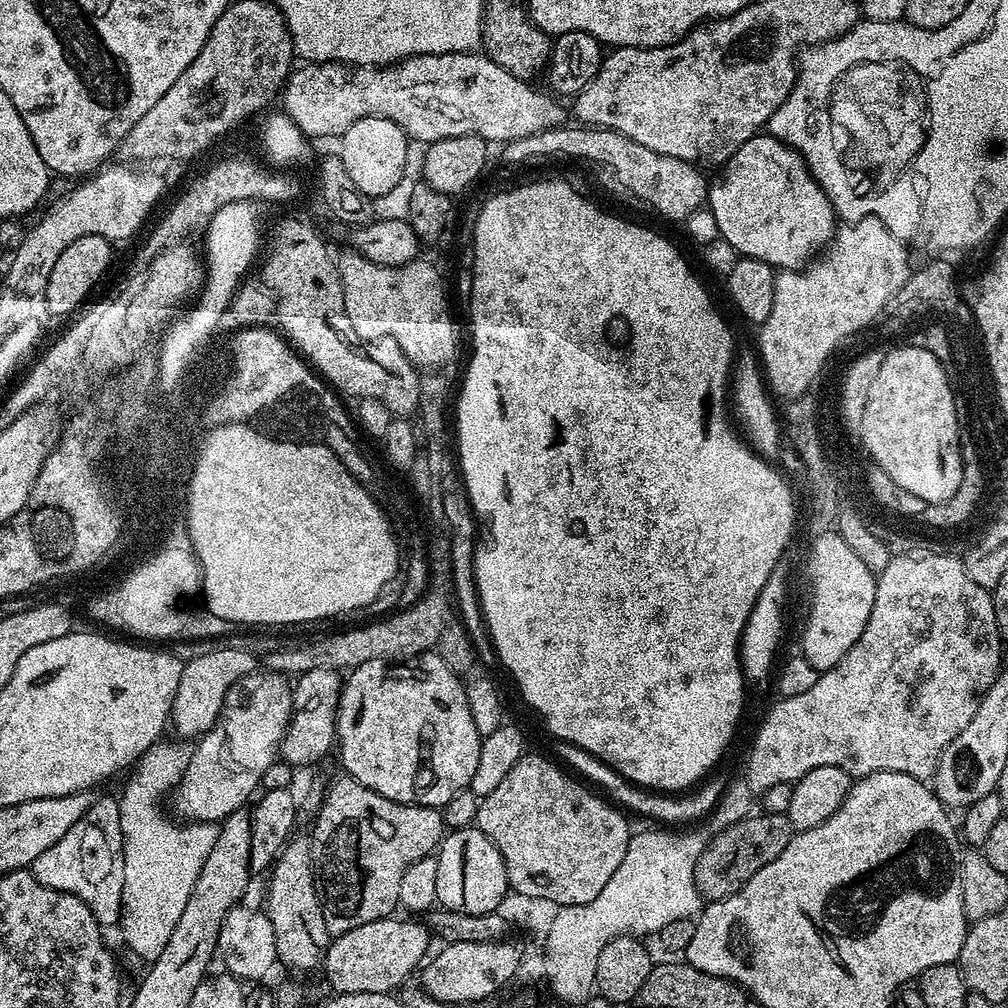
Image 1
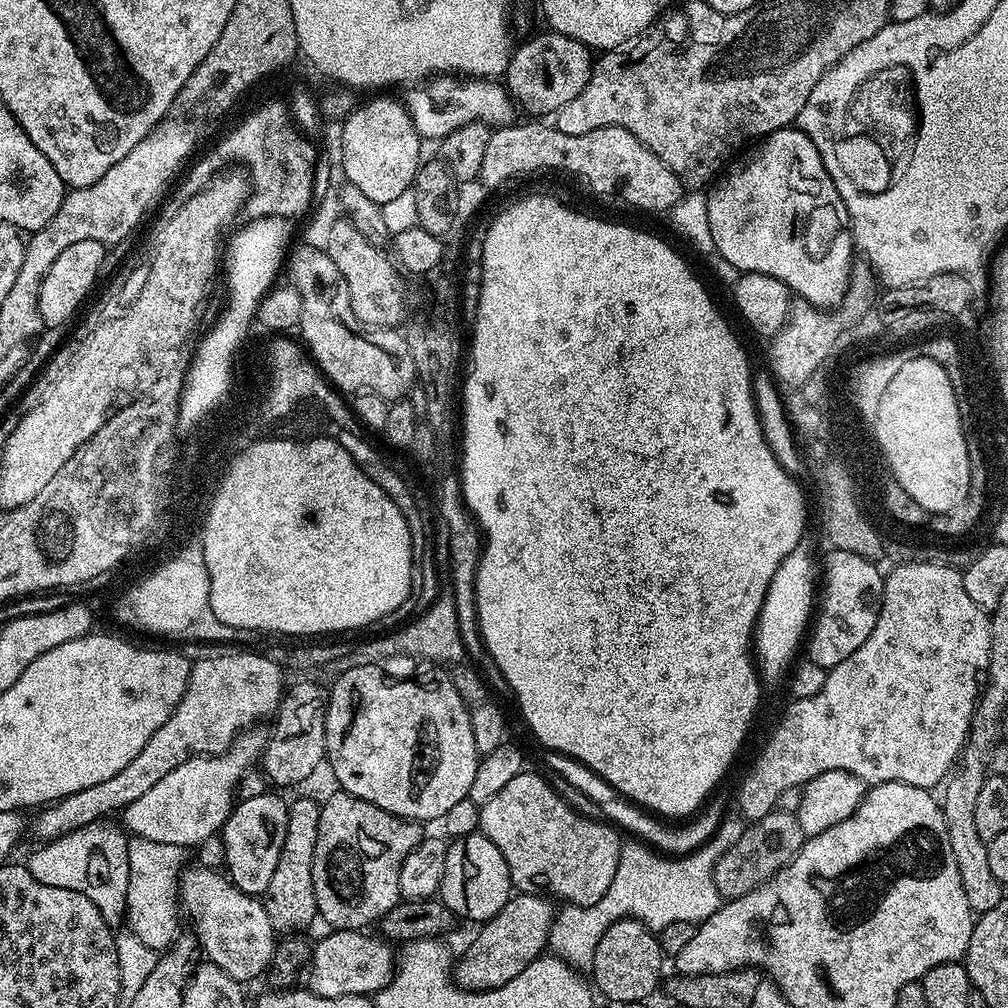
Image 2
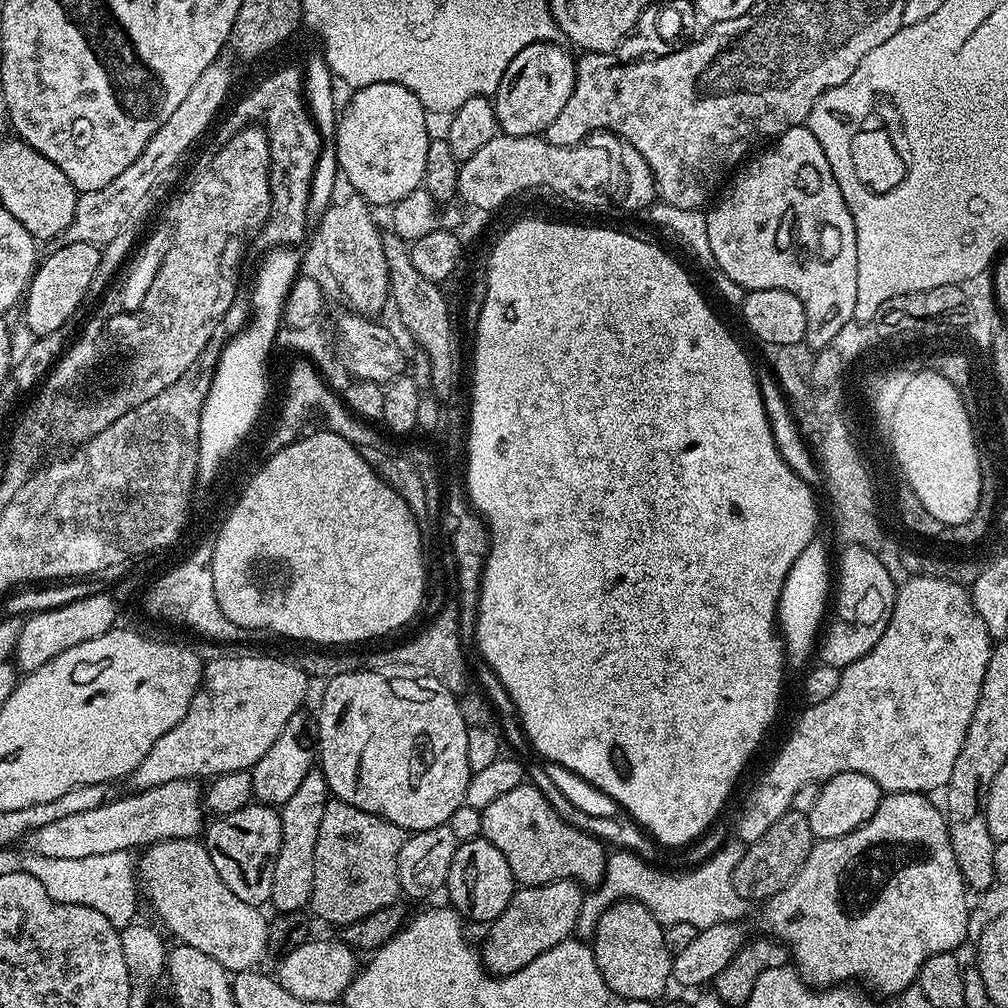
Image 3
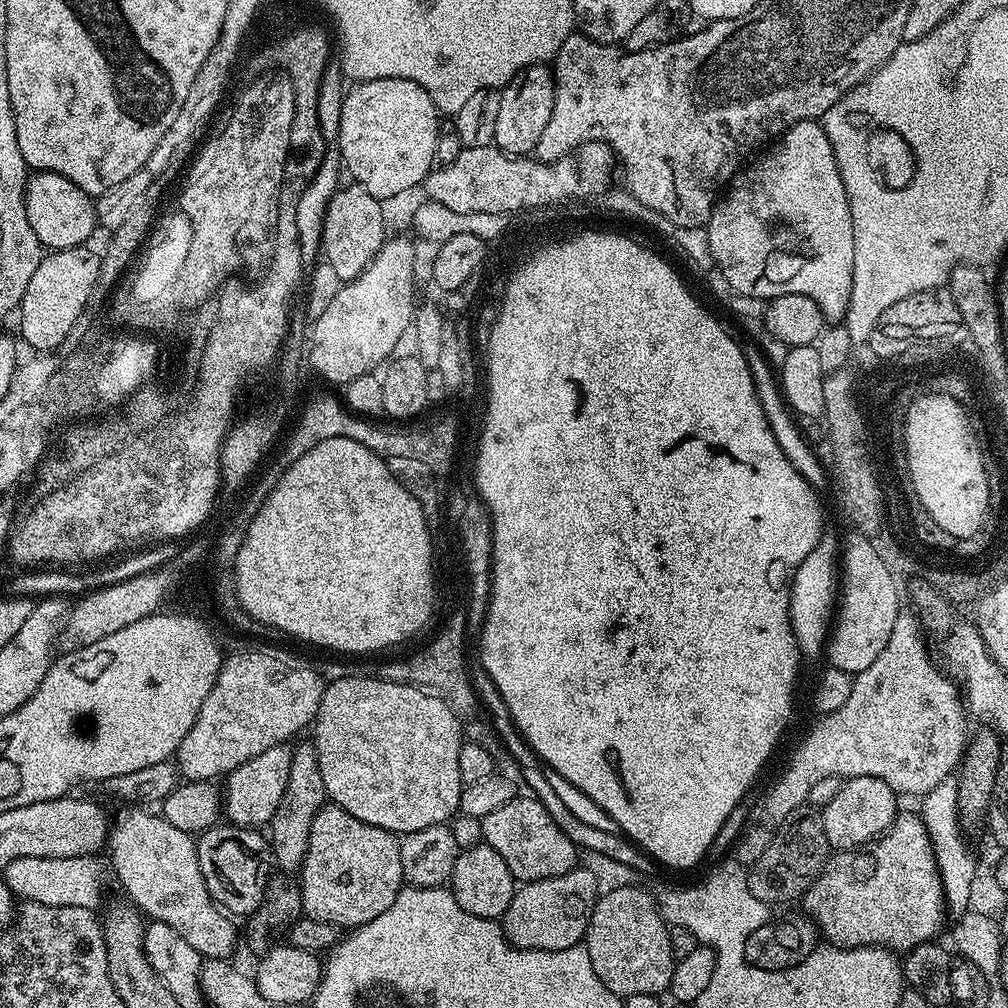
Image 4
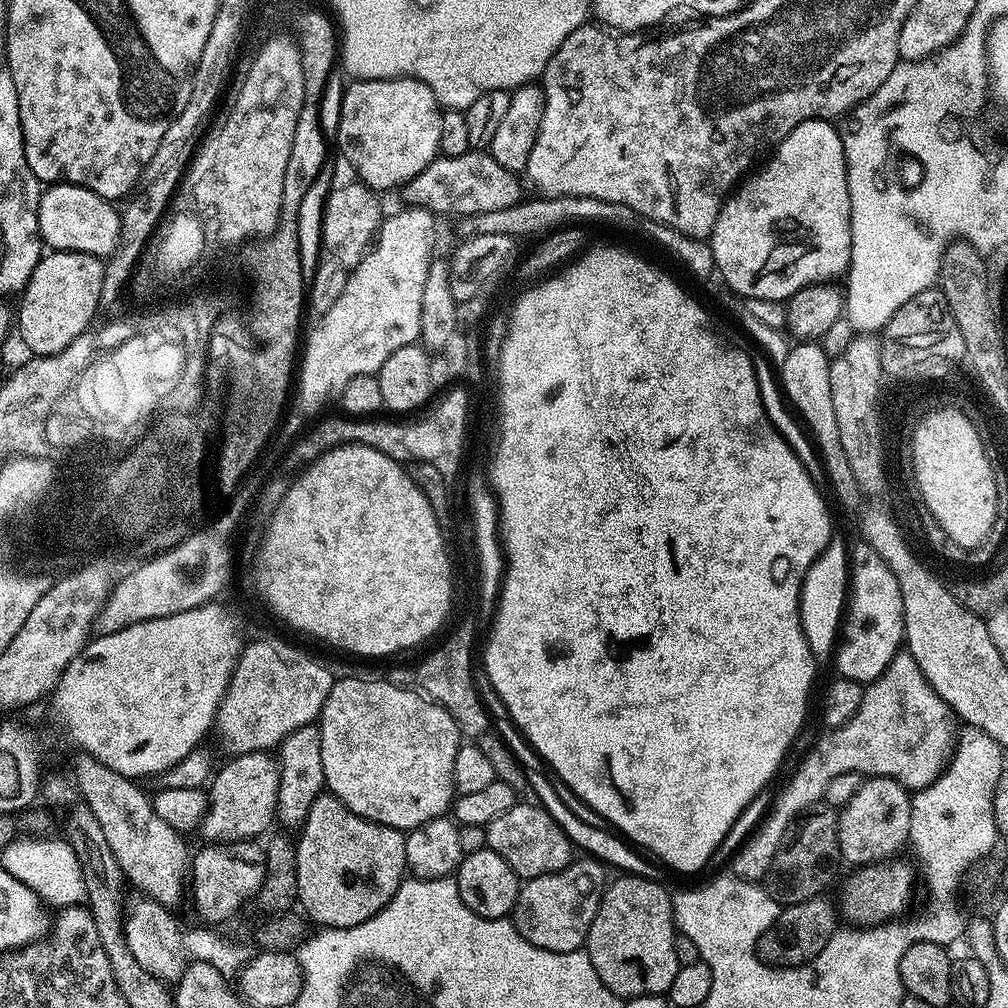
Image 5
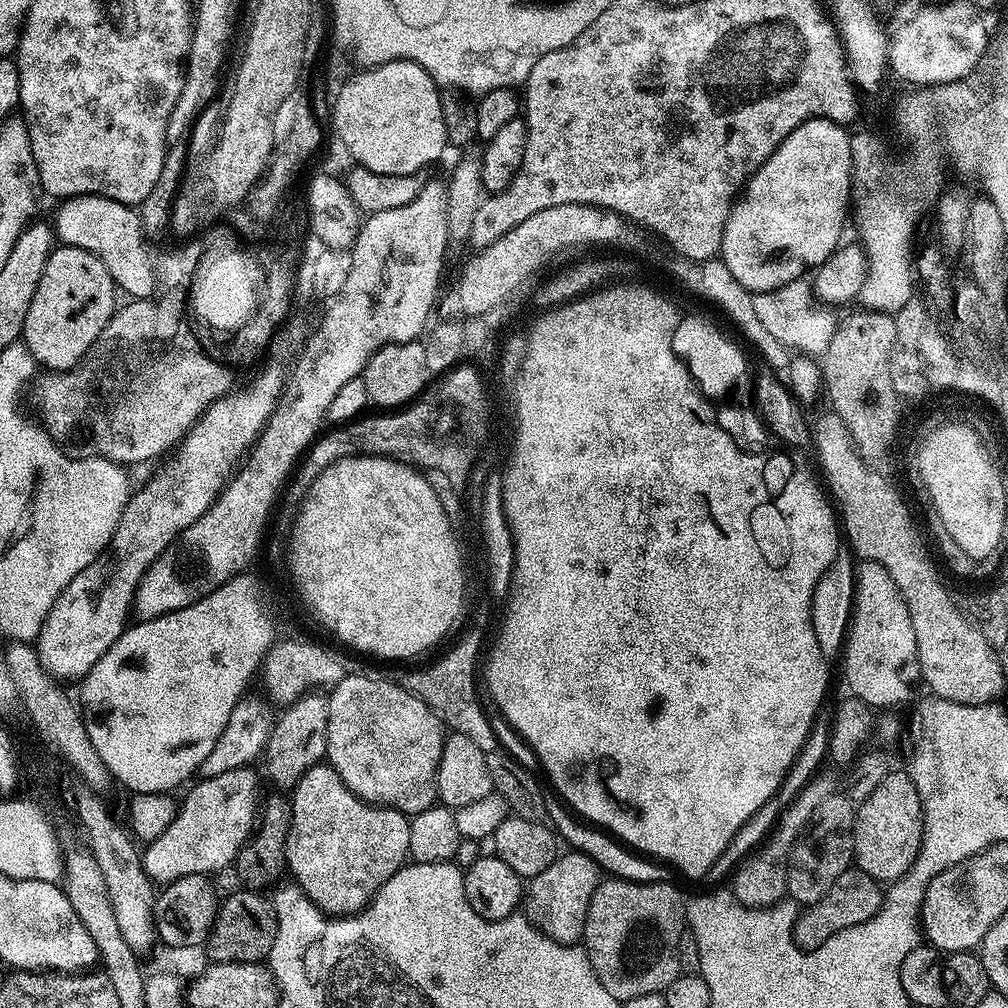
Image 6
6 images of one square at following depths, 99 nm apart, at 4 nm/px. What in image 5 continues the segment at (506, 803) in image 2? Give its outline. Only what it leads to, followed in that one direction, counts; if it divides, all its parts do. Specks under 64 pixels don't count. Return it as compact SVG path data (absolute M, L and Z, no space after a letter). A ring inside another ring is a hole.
M517 802L494 822L487 824L488 843L514 870L521 881L533 880L542 874L554 874L562 870L574 859L574 845L568 841L567 834L550 818L550 814L539 803ZM573 852L573 853L572 853Z

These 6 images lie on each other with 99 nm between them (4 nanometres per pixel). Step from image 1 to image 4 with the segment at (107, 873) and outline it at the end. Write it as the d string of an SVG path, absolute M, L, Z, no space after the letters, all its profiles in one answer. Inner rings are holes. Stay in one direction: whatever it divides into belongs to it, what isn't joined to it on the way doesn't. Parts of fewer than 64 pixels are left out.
M92 856L18 858L4 867L2 880L21 899L46 906L82 906L96 910L101 907L100 895L104 892L104 868Z

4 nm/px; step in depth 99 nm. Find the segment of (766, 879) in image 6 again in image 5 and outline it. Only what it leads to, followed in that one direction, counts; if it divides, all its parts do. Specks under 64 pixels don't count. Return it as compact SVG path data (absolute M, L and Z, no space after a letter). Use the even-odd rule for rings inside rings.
M907 650L897 652L887 671L865 687L862 706L858 708L854 718L841 728L825 731L811 746L807 755L795 765L796 773L789 778L788 785L780 793L775 793L771 808L767 811L762 823L752 829L747 840L731 857L731 875L736 876L745 884L763 881L763 876L765 879L771 873L772 863L778 854L780 844L788 835L794 821L805 815L813 804L823 801L826 786L830 786L831 780L838 778L838 774L858 772L864 778L889 776L890 779L898 781L903 788L909 790L919 790L932 784L940 776L954 748L952 720L954 721L954 716L948 704L942 702L942 698L932 689L930 682L926 682L918 662Z

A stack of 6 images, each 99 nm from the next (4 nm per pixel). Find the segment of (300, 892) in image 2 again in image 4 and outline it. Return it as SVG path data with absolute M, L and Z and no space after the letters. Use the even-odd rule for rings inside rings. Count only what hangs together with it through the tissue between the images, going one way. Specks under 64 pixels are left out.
M315 743L295 745L290 758L290 778L286 782L286 794L270 821L270 847L275 865L281 873L299 873L304 865L306 850L310 846L310 826L314 826L314 818L325 803L326 793Z

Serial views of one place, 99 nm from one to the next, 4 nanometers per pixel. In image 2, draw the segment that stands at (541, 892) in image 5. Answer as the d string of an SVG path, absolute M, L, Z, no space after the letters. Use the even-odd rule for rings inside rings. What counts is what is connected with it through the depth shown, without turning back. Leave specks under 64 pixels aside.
M516 894L511 900L502 906L502 910L493 920L487 921L480 932L480 937L469 946L464 952L464 957L457 959L454 964L454 979L461 988L469 989L473 992L487 992L489 988L501 988L510 978L518 978L530 962L534 962L536 957L541 955L549 947L548 932L552 928L554 919L553 901L540 894Z

